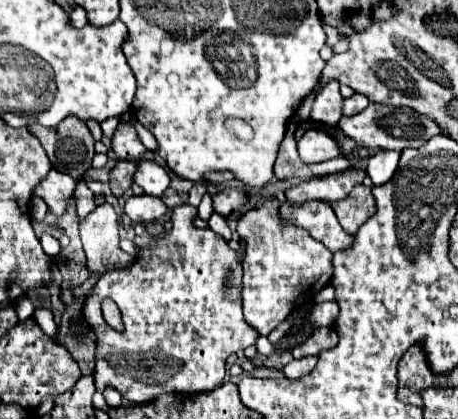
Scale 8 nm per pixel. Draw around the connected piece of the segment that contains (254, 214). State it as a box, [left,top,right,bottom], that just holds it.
[236,201,334,335]

